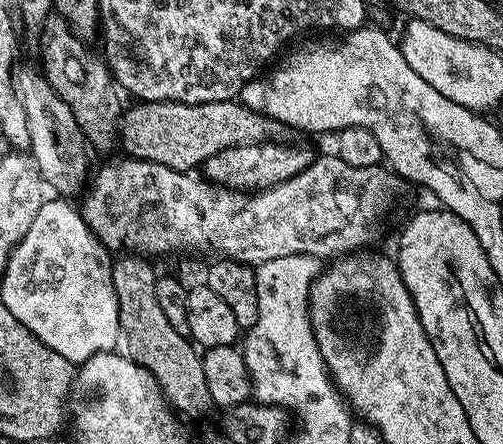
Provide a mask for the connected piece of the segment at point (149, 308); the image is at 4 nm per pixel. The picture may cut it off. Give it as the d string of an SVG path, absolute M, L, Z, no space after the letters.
M120 257L112 264L112 279L118 296L116 350L122 357L146 368L156 377L156 382L164 393L164 399L177 415L188 419L206 413L212 406L212 397L210 388L206 388L206 372L201 351L166 321L166 315L158 305L158 298L154 296L157 271L152 271L152 266L148 263L151 261L147 257Z

